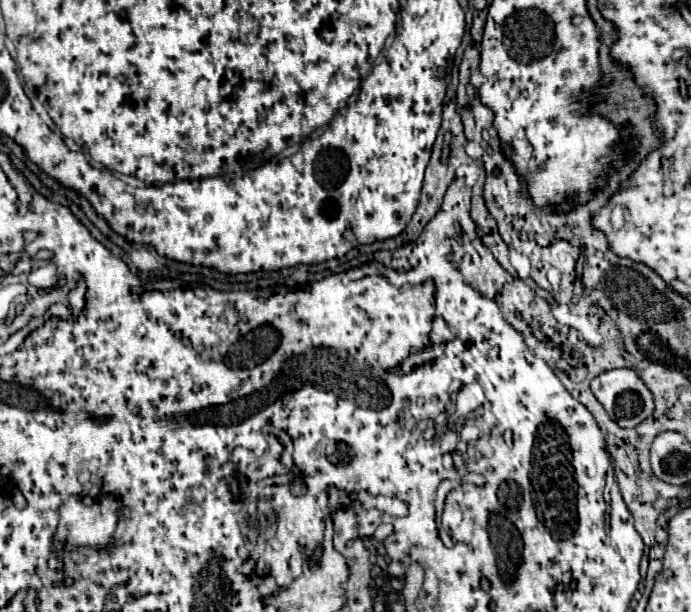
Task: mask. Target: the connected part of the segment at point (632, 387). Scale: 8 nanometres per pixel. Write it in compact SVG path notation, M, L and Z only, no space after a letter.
M612 369L598 375L590 389L620 427L636 427L654 411L650 389L632 369Z

